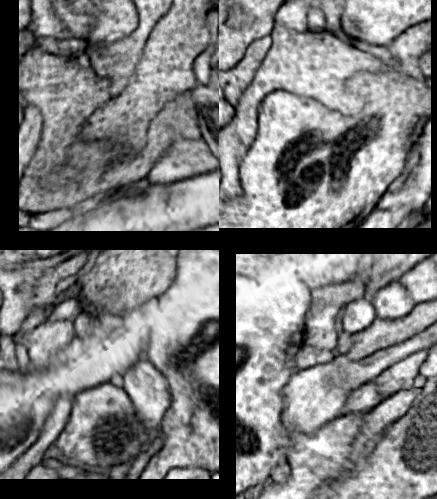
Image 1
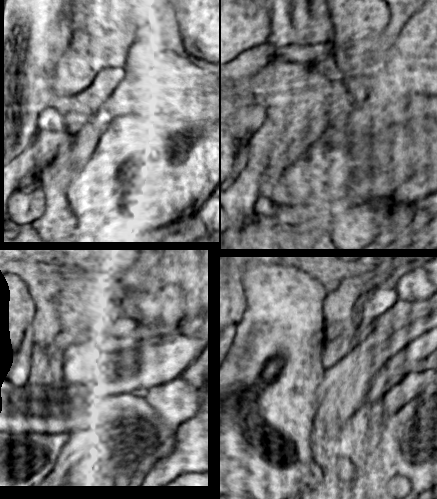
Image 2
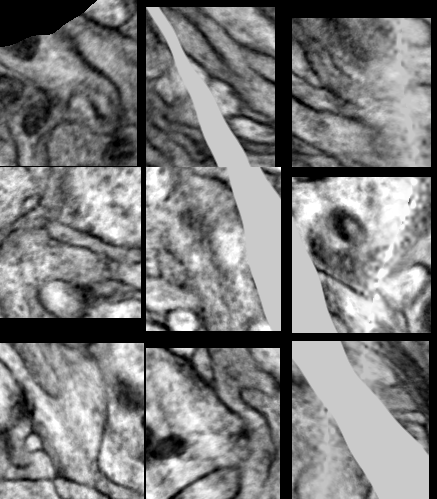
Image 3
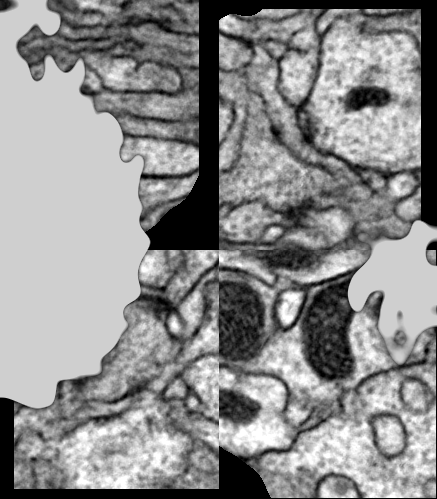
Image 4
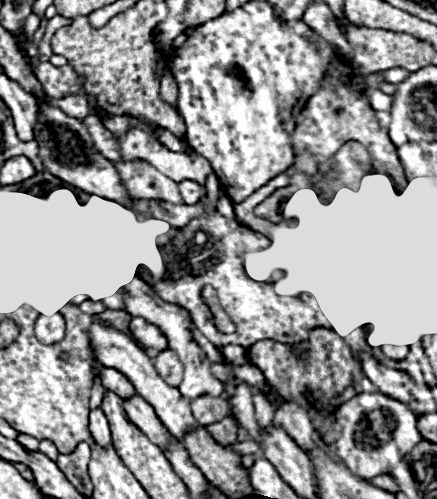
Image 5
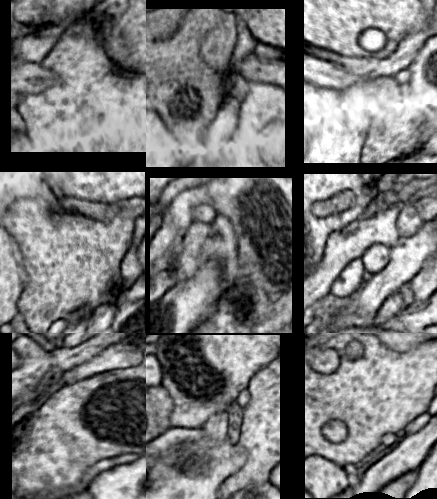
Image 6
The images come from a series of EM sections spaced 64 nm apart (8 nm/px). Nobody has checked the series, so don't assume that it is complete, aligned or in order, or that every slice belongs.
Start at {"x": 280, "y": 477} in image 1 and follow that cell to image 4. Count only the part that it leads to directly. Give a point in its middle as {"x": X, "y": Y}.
{"x": 350, "y": 403}

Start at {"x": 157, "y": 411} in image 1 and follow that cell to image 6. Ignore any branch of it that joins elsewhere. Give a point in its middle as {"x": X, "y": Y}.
{"x": 148, "y": 370}

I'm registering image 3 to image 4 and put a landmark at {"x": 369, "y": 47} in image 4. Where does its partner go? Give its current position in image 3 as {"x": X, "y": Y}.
{"x": 133, "y": 480}

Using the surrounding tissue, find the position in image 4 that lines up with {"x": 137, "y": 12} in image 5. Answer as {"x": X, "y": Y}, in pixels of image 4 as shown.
{"x": 250, "y": 127}

